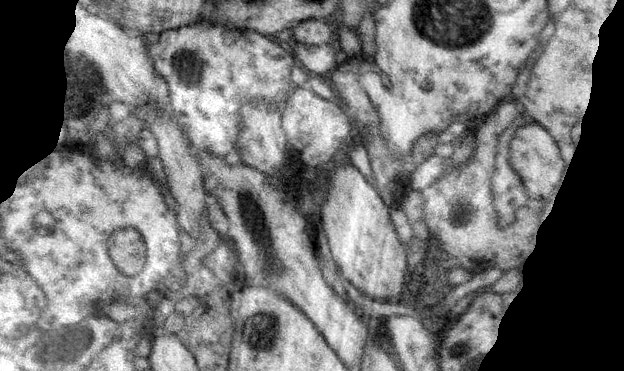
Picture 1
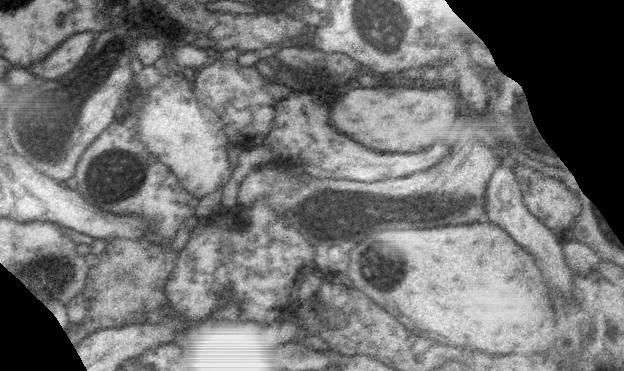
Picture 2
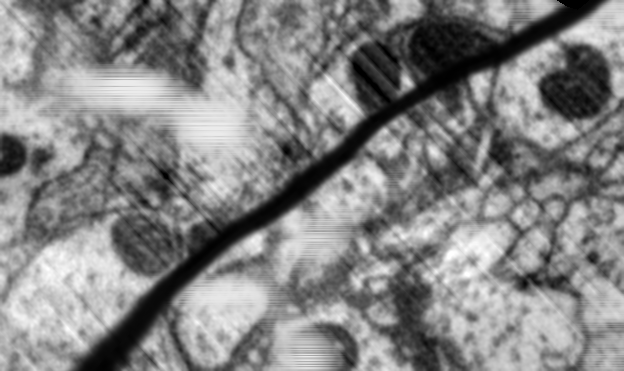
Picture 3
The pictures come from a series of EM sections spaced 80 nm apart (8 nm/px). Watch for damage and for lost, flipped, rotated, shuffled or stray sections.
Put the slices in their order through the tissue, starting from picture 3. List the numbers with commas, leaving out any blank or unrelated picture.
3, 2, 1

